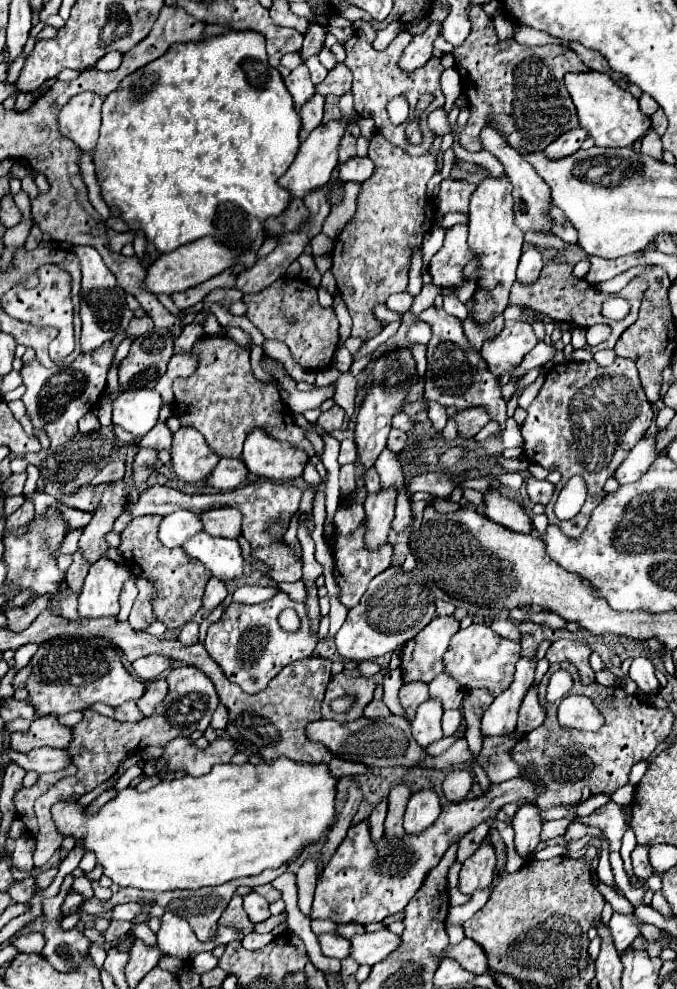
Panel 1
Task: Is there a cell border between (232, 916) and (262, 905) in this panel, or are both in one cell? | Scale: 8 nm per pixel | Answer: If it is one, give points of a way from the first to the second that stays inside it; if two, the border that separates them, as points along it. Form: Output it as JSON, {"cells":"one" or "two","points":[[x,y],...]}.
{"cells":"two","points":[[243,897],[244,910],[246,910],[248,918],[250,918],[250,920],[253,923],[256,923]]}

